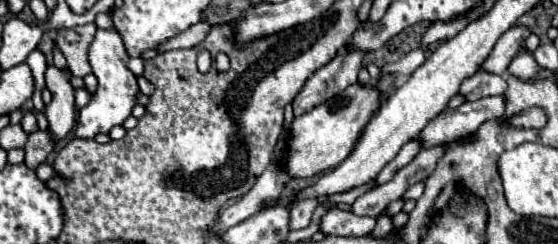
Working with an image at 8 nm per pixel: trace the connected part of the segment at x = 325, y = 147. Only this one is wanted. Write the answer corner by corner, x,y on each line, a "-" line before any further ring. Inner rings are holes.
350,84
344,92
328,102
312,108
310,112
294,118
290,126
290,140
286,152
286,174
292,178
308,178
322,174
324,170
332,170
348,158
348,150
352,150
352,142
360,138
360,130
364,130
364,122
376,114
380,104
384,102
382,90
376,84

